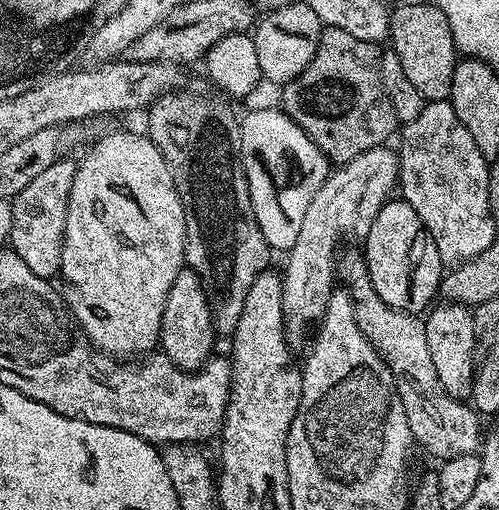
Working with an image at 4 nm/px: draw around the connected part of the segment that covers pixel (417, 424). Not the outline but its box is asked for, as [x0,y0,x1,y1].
[338,253,482,460]

